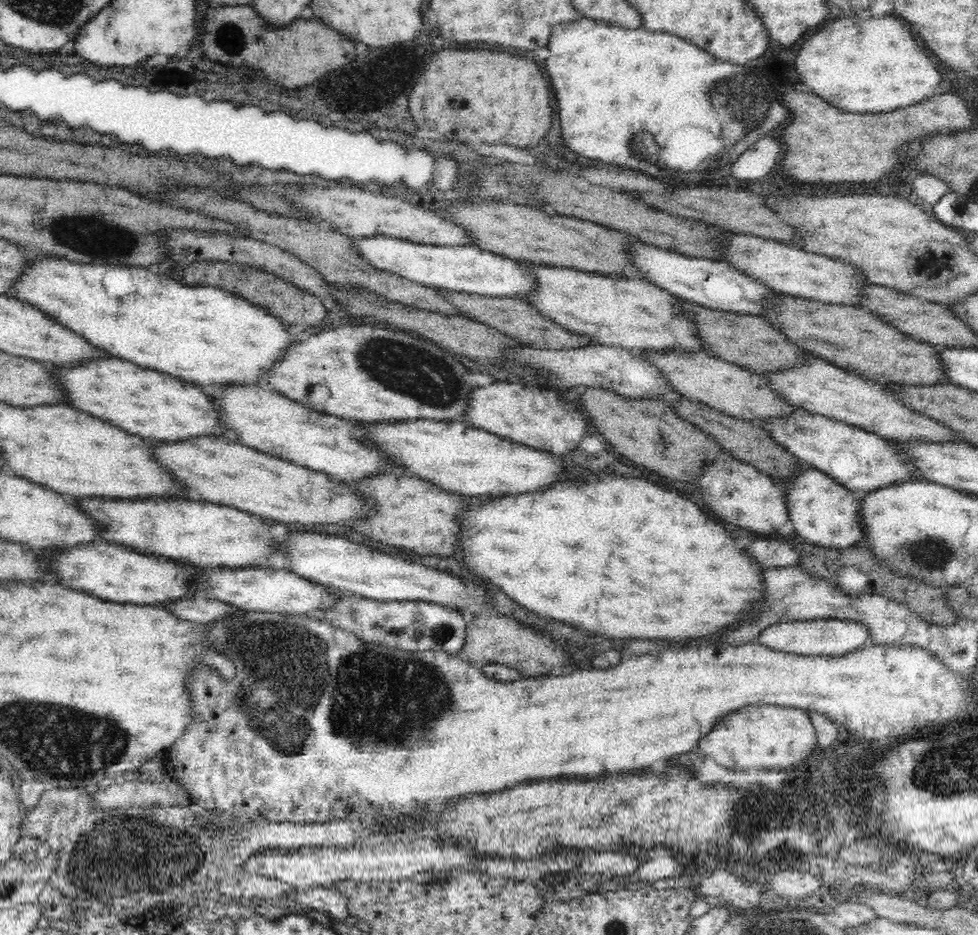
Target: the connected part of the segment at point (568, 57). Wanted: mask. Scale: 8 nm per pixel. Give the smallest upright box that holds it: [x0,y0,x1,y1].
[544,17,742,172]

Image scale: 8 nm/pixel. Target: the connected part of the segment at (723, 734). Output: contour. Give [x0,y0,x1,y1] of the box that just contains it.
[698,706,818,770]

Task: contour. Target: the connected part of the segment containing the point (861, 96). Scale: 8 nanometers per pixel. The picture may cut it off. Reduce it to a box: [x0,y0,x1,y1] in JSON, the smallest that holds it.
[796,15,940,112]

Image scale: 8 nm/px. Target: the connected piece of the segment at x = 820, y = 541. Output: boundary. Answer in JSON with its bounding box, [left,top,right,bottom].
[786,466,869,550]

